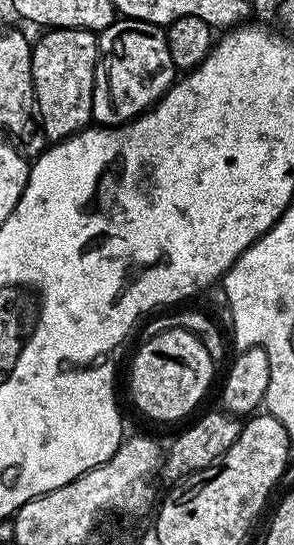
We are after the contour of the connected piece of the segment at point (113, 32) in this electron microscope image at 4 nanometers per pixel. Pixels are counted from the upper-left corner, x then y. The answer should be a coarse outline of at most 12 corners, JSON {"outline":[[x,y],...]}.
{"outline":[[166,31],[97,35],[93,121],[131,122],[176,81]]}

